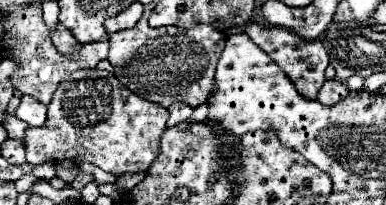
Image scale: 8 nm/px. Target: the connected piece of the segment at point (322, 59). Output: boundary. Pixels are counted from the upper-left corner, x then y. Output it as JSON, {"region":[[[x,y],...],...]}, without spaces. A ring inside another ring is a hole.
{"region":[[[249,21],[245,27],[225,29],[225,35],[233,35],[233,33],[247,33],[249,39],[255,45],[259,45],[285,71],[285,75],[297,87],[299,95],[303,95],[305,99],[317,99],[317,91],[325,83],[325,69],[329,65],[329,55],[319,41],[307,41],[307,39],[301,39],[299,35],[293,35],[293,31],[289,31],[289,29],[265,27],[265,25],[259,25],[255,21]]]}

